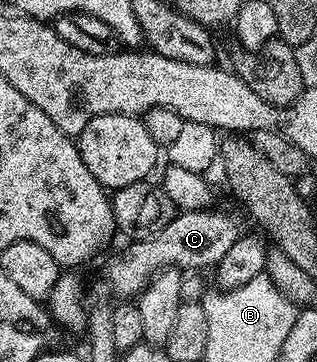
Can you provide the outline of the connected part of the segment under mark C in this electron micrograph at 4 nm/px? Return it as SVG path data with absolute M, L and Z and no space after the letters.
M215 207L194 210L193 212L177 211L172 221L167 222L162 227L160 233L150 240L133 240L128 244L129 248L121 256L112 256L108 260L108 265L104 268L104 280L109 288L119 299L128 300L137 297L145 287L152 281L152 277L164 268L209 268L215 269L217 264L222 262L222 258L229 253L230 246L242 235L240 224L228 212L216 212Z

